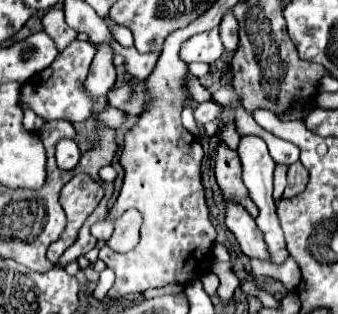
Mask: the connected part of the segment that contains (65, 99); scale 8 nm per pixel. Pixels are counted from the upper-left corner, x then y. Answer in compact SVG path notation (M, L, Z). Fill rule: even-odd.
M73 40L57 58L55 62L43 70L41 74L33 76L29 82L21 86L21 108L33 110L45 122L49 120L69 120L71 124L87 122L95 116L93 100L85 90L85 78L95 54L95 46L91 42Z

